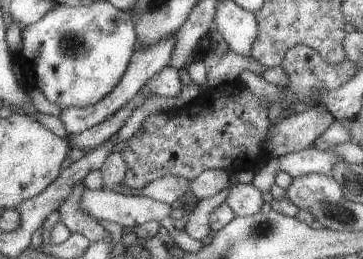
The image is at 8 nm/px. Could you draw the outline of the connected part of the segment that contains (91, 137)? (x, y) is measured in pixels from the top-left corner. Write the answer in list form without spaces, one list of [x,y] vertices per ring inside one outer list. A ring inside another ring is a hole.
[[[131,99],[124,108],[119,109],[119,111],[115,112],[111,117],[107,117],[101,123],[90,127],[83,133],[68,135],[69,139],[71,139],[71,145],[75,149],[81,149],[81,151],[95,149],[111,136],[114,136],[125,125],[125,122],[131,117],[131,113],[135,111],[137,106],[138,99]]]

